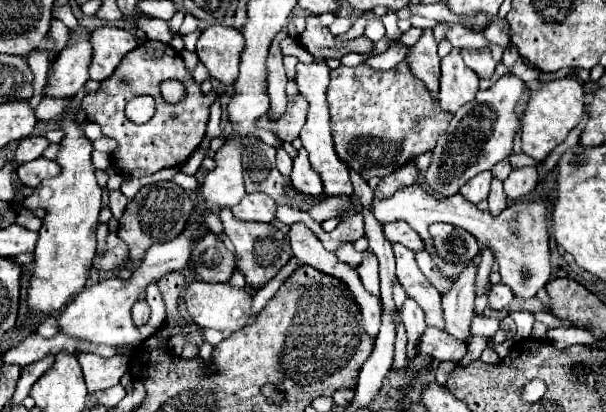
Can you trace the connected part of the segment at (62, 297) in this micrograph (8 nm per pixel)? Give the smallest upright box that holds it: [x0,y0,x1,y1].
[24,108,102,316]

